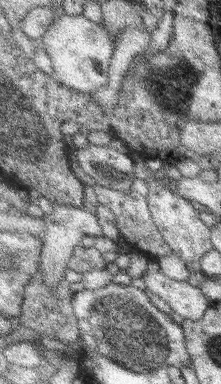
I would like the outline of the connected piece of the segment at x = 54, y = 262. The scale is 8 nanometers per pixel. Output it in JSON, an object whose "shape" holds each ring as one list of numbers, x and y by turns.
{"shape":[[55,203,55,211,51,214,45,214,46,232,41,239,44,241,42,254,42,267,45,271,45,283,57,291,57,285,66,282,67,269,71,266,71,259,75,254,75,249,85,237,102,237,103,228,97,215,85,210,83,207,73,205,64,205]]}

